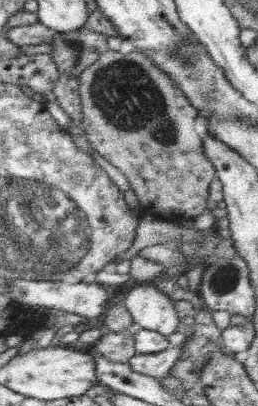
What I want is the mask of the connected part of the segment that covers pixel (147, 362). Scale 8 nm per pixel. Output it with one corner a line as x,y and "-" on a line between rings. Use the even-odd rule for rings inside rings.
189,338
181,342
179,346
169,346
167,349
159,353
139,354
129,359
128,364
131,369
138,371
143,375
149,375
157,379
169,376
171,368
175,365
175,361
181,357
185,345
187,345

